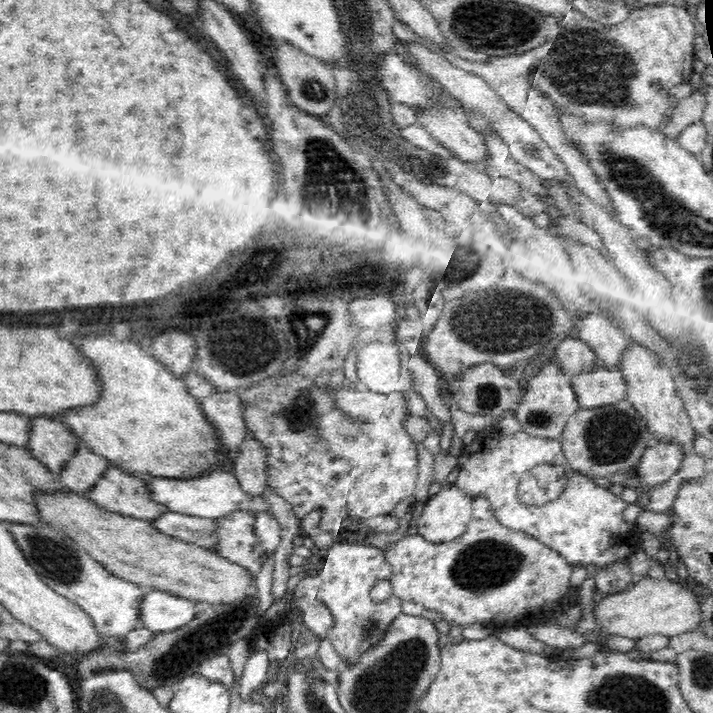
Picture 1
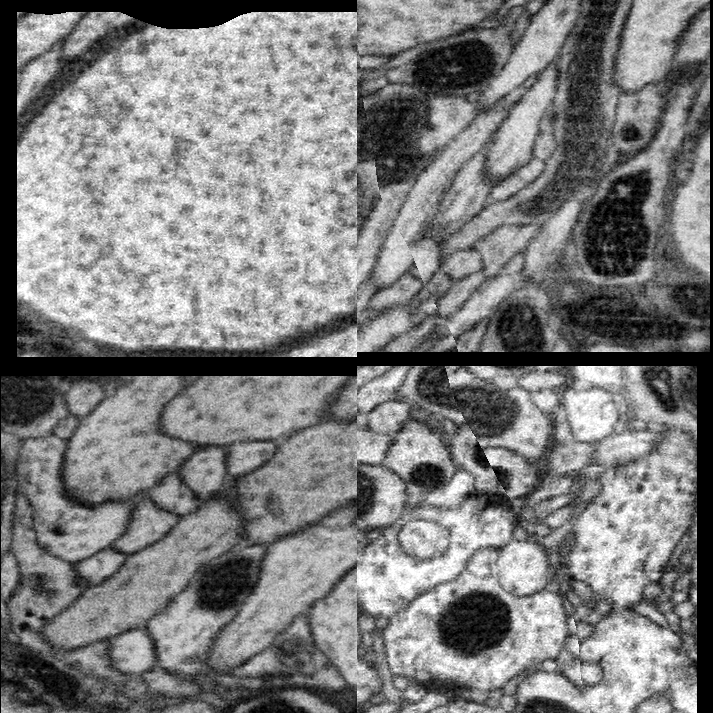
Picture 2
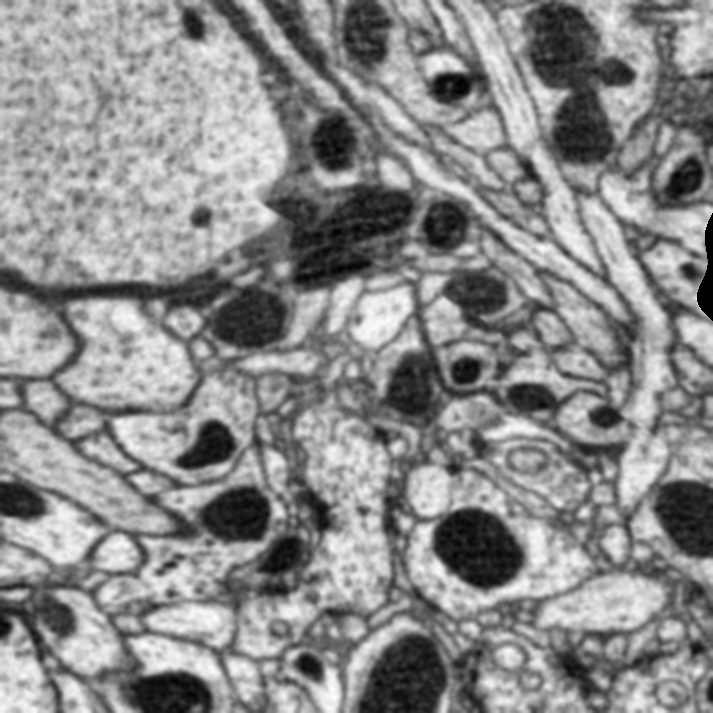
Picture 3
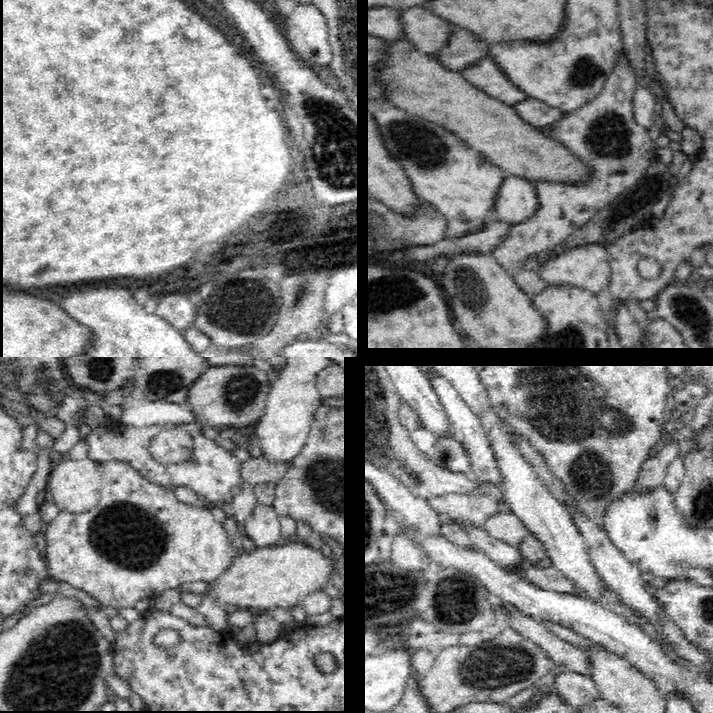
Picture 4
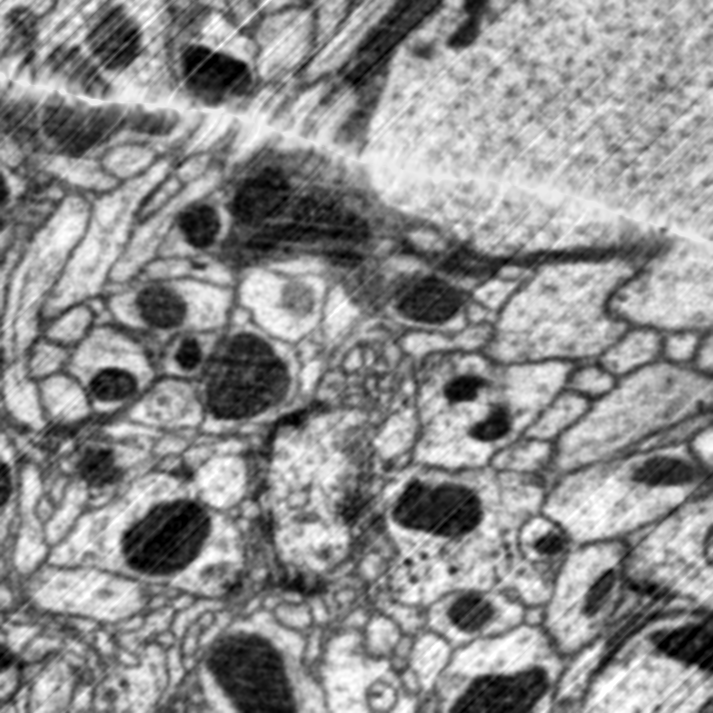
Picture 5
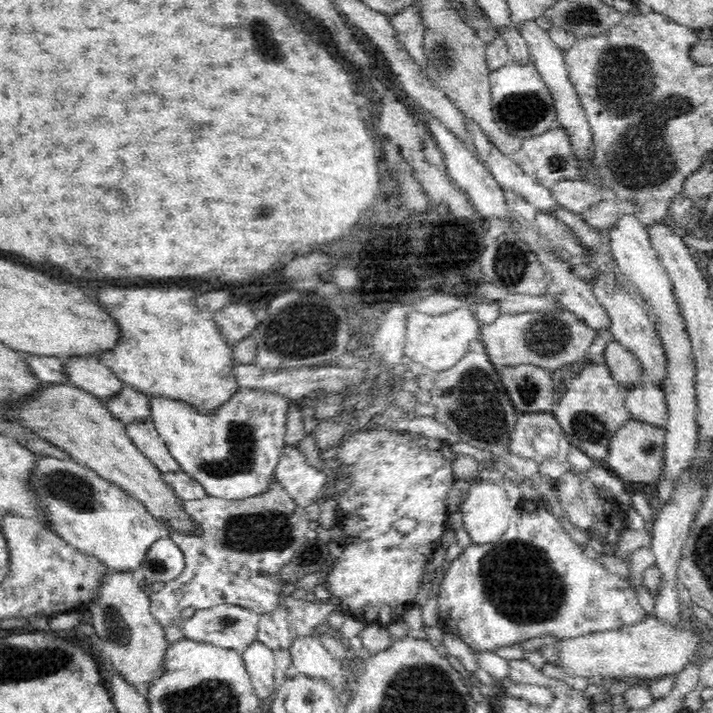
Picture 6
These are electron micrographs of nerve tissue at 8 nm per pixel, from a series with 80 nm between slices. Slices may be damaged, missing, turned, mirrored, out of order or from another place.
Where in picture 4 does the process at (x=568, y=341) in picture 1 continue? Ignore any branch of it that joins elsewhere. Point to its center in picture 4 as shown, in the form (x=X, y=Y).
(x=577, y=690)

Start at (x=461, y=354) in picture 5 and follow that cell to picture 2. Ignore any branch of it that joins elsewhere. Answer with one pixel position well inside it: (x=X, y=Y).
(x=63, y=528)

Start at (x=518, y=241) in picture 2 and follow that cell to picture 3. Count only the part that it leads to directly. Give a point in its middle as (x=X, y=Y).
(x=484, y=130)

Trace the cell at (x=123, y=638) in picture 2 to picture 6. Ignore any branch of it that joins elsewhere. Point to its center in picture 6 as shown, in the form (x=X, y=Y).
(x=165, y=562)

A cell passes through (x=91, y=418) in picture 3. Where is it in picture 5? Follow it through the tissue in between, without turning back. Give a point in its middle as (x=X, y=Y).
(x=590, y=381)

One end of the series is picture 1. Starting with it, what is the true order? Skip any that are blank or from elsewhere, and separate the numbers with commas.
1, 2, 4, 3, 6, 5

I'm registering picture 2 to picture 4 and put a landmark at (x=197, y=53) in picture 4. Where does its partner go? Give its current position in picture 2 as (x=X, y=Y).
(x=51, y=136)

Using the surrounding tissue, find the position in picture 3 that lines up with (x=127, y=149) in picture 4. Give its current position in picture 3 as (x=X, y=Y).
(x=153, y=151)

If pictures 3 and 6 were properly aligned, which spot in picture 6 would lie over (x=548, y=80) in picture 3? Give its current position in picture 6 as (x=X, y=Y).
(x=611, y=113)

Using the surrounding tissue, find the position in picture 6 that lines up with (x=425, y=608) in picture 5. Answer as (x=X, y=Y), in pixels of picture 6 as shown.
(x=265, y=619)

